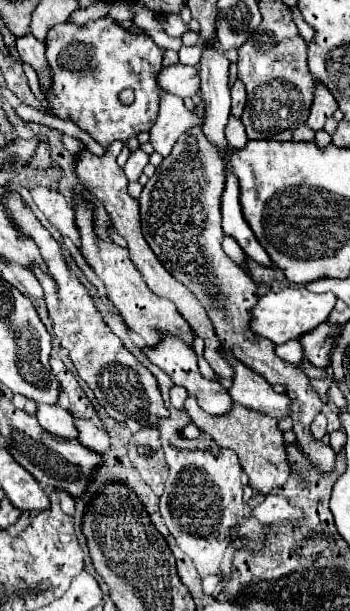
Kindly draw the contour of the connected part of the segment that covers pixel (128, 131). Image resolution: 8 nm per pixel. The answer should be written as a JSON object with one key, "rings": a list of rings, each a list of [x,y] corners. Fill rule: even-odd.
{"rings":[[[102,17],[98,21],[86,25],[60,23],[48,31],[46,39],[46,61],[52,71],[52,87],[44,93],[50,103],[50,113],[60,119],[70,119],[82,131],[86,131],[96,143],[104,149],[110,147],[112,141],[128,141],[136,137],[140,131],[150,131],[158,115],[160,87],[156,85],[156,73],[162,67],[162,49],[148,35],[134,35],[122,27],[118,27],[110,17]],[[126,87],[132,87],[136,93],[136,101],[132,105],[124,105],[118,99],[118,93]]]}

